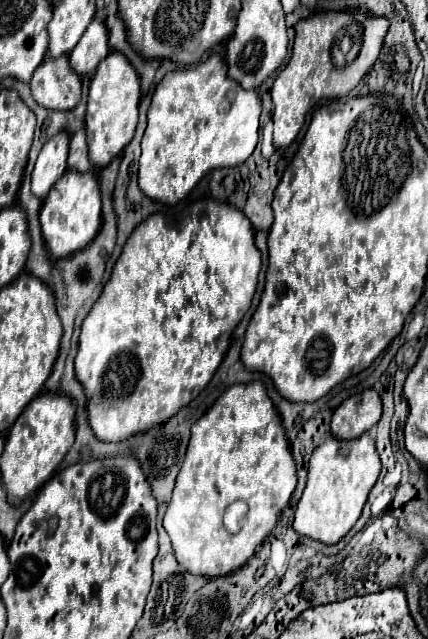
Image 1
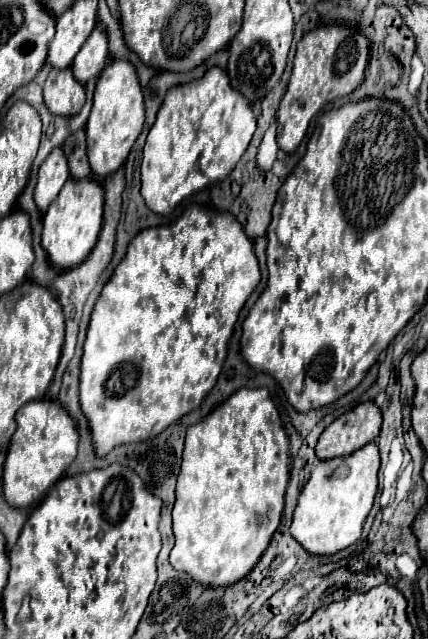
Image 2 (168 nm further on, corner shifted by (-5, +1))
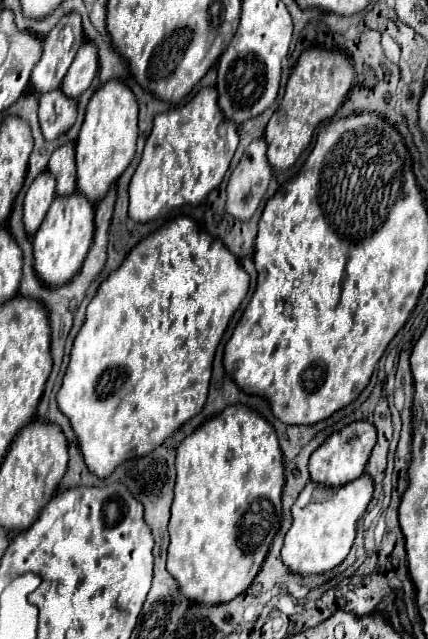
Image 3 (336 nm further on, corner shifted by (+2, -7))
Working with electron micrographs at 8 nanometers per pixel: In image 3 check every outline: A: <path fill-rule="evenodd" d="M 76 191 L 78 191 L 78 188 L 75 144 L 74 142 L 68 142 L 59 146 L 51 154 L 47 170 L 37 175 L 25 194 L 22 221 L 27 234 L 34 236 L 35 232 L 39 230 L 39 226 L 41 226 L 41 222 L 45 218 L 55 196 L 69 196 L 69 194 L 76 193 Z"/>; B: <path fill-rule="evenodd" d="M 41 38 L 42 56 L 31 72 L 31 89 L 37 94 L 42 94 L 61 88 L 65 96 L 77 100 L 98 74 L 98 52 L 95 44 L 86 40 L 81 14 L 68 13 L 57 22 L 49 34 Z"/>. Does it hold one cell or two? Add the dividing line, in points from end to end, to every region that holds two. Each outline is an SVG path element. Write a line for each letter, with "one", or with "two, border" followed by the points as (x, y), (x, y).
A: two, border (47, 170), (55, 179), (56, 195)
B: two, border (86, 40), (76, 51), (72, 63), (64, 74), (60, 87)

